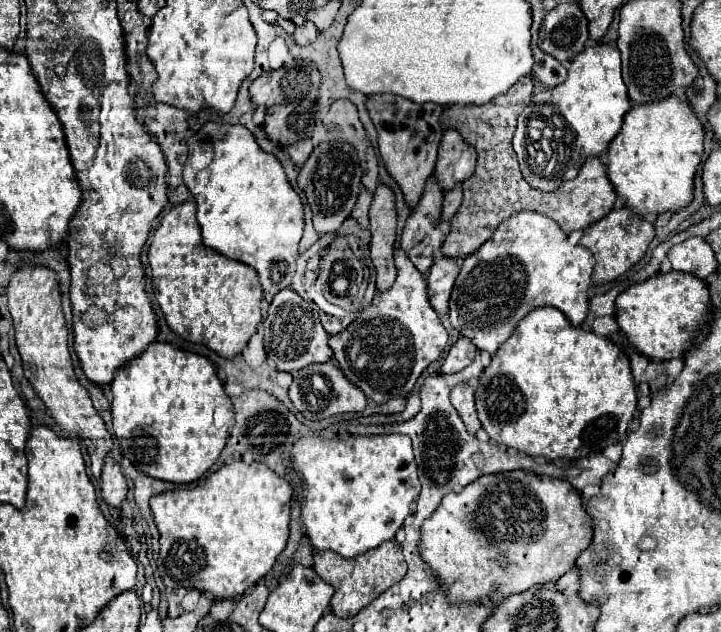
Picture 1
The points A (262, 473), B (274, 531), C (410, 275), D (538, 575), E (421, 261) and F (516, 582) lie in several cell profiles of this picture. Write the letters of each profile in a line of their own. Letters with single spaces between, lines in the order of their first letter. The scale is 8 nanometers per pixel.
A B
C
D F
E

